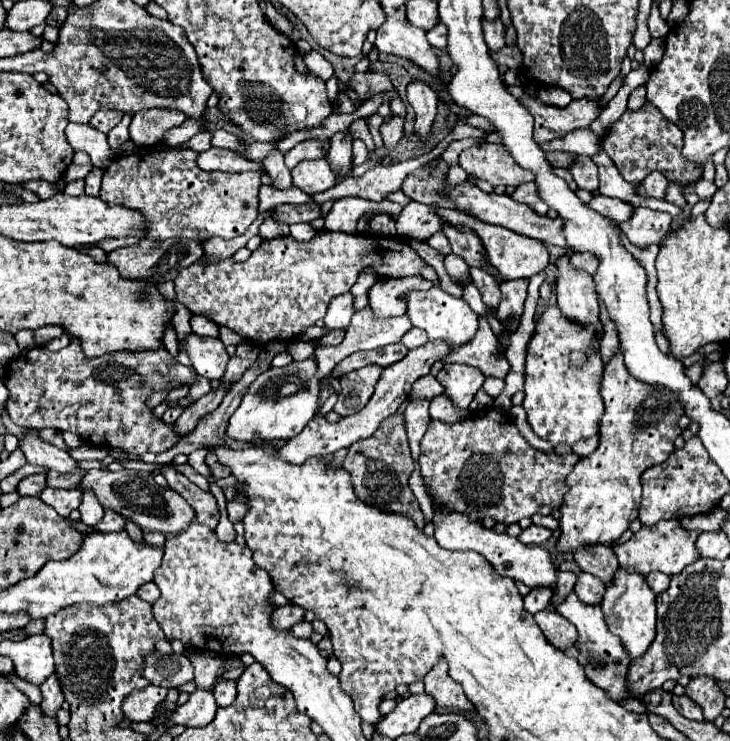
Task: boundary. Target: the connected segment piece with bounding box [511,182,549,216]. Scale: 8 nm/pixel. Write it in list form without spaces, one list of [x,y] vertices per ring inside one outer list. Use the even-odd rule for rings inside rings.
[[[527,182],[527,184],[517,186],[511,196],[513,196],[517,202],[527,204],[529,208],[533,208],[539,216],[545,216],[547,210],[549,210],[549,208],[545,206],[545,202],[541,202],[541,198],[537,198],[537,188],[533,186],[533,182]]]

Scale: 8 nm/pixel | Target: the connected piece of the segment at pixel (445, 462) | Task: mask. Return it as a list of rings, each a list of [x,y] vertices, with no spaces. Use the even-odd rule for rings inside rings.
[[[489,408],[473,414],[467,422],[455,422],[455,424],[443,424],[437,420],[431,420],[423,440],[421,440],[421,478],[427,488],[427,494],[431,502],[437,506],[441,514],[459,512],[469,516],[469,520],[479,522],[483,518],[493,518],[495,522],[513,524],[519,522],[525,516],[533,514],[551,514],[563,504],[563,498],[567,494],[565,478],[577,464],[577,454],[557,456],[555,452],[545,454],[535,448],[531,448],[525,438],[519,434],[517,426],[513,424],[511,416],[507,412]]]

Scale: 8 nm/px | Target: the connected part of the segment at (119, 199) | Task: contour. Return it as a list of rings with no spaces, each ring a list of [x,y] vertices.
[[[157,144],[147,150],[137,150],[131,156],[115,156],[105,168],[101,198],[109,206],[125,206],[137,210],[145,218],[145,238],[163,242],[167,238],[191,238],[195,242],[205,242],[209,238],[235,238],[243,234],[249,224],[257,218],[257,192],[261,186],[261,176],[257,172],[205,172],[197,166],[199,152],[191,148],[171,148]]]

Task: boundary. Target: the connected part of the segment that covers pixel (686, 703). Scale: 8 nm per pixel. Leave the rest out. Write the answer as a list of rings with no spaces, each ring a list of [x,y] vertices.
[[[673,694],[673,706],[677,708],[677,712],[681,712],[689,720],[699,720],[699,722],[703,720],[701,718],[701,708],[691,698],[687,698],[687,694],[681,694],[681,696]]]

